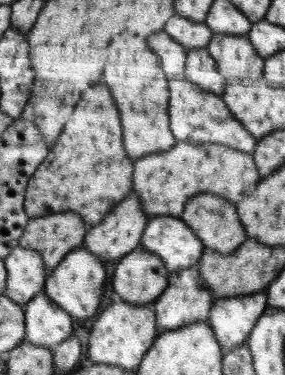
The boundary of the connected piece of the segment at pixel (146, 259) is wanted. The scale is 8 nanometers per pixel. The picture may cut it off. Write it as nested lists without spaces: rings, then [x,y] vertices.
[[[141,248],[116,261],[113,278],[112,286],[122,301],[133,305],[156,302],[170,283],[161,257]]]

